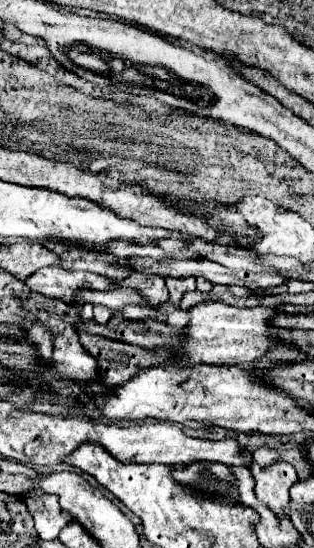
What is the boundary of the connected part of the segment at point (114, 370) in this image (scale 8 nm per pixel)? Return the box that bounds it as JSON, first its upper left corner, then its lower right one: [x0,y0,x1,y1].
[80,333,170,387]

